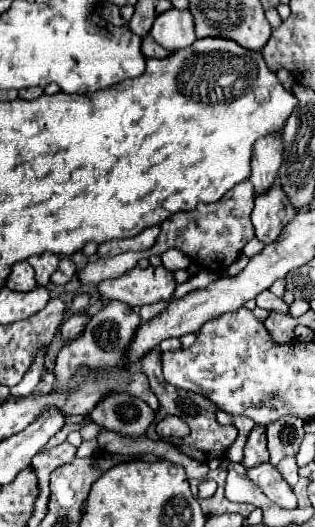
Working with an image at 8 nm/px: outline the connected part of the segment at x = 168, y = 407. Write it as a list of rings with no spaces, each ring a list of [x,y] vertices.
[[[152,350],[152,352],[148,352],[148,354],[140,360],[142,372],[144,372],[146,378],[148,378],[150,390],[152,390],[152,392],[158,396],[158,400],[160,400],[160,410],[158,410],[158,414],[156,414],[156,420],[162,420],[162,416],[170,416],[170,414],[172,414],[172,416],[182,418],[182,420],[190,426],[190,434],[188,434],[186,438],[174,438],[174,440],[172,440],[172,442],[176,444],[176,448],[178,448],[180,452],[184,452],[186,456],[190,456],[190,458],[194,458],[194,460],[198,460],[198,462],[208,462],[208,460],[212,460],[212,458],[224,458],[224,456],[226,456],[226,450],[228,450],[230,444],[236,440],[236,428],[234,428],[234,426],[220,426],[220,424],[216,422],[216,414],[214,414],[216,408],[214,408],[214,404],[212,404],[208,398],[204,398],[204,396],[200,396],[200,394],[196,394],[196,398],[186,398],[186,392],[184,392],[184,390],[166,384],[164,378],[162,378],[160,356],[162,356],[162,352]]]

